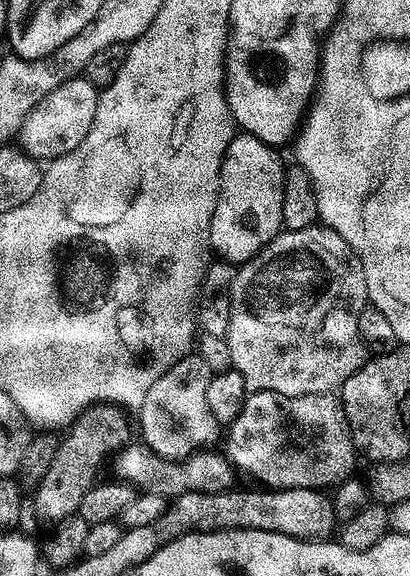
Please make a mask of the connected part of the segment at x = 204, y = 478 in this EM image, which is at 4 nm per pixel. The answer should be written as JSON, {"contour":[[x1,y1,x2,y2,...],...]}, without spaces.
{"contour":[[138,443,134,449,127,448,116,460,115,476,121,481,127,481,169,498,179,497,181,493,222,493,233,488,233,466,227,456,220,457,216,451,202,451,196,456,189,458,184,464,173,463,164,460,163,457,149,449,147,445]]}

